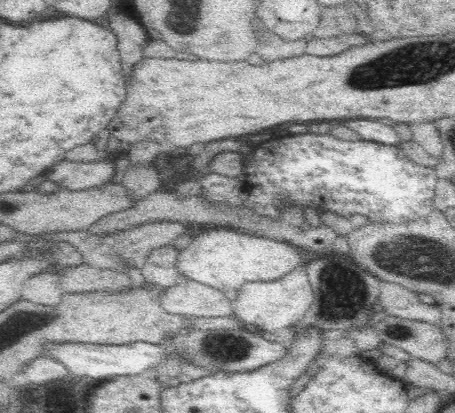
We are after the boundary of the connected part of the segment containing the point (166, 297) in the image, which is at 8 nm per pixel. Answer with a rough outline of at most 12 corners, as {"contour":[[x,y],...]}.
{"contour":[[186,279],[160,296],[170,314],[216,318],[232,314],[232,300]]}

